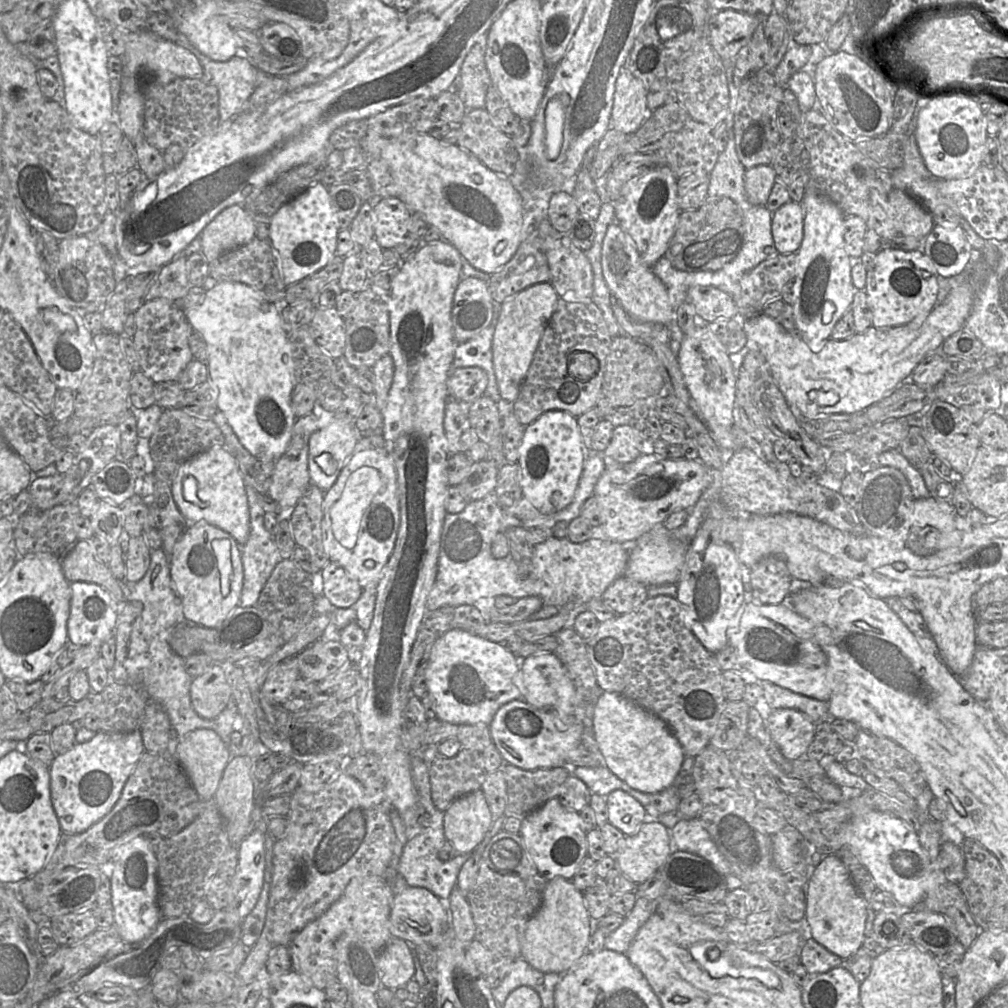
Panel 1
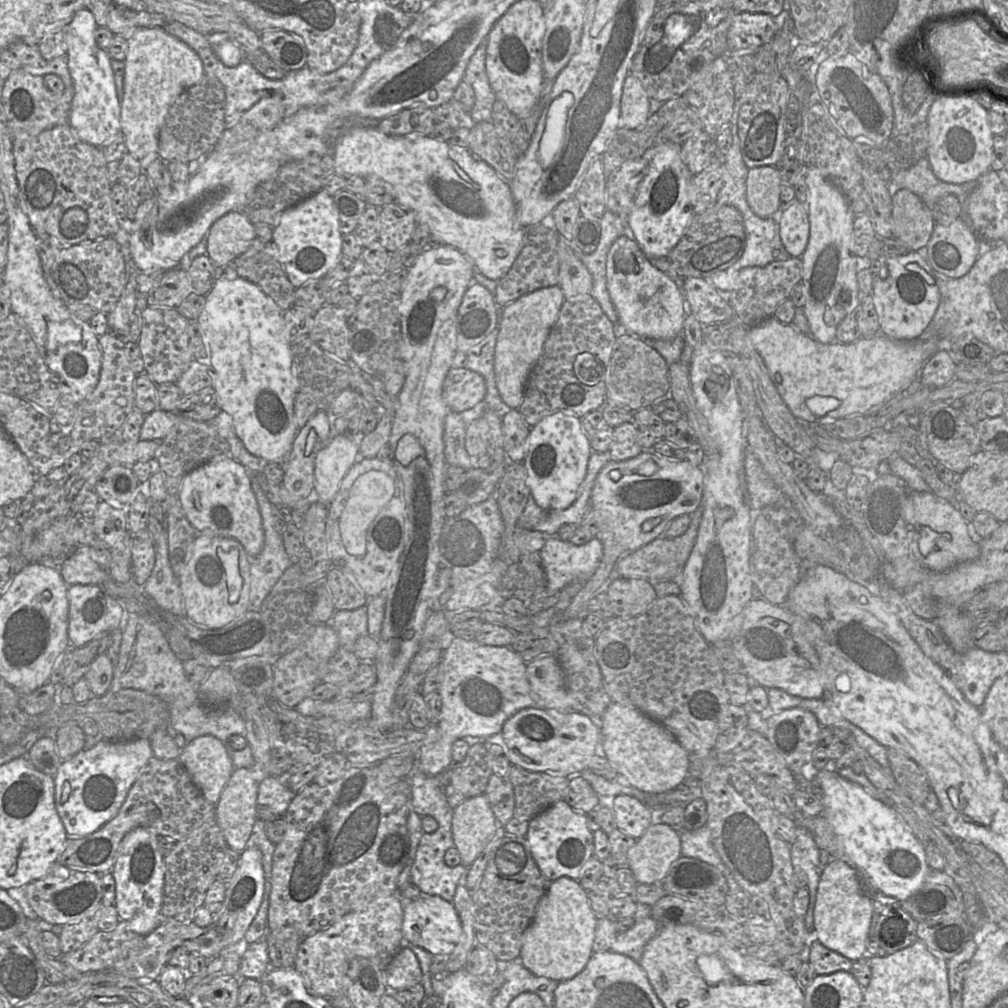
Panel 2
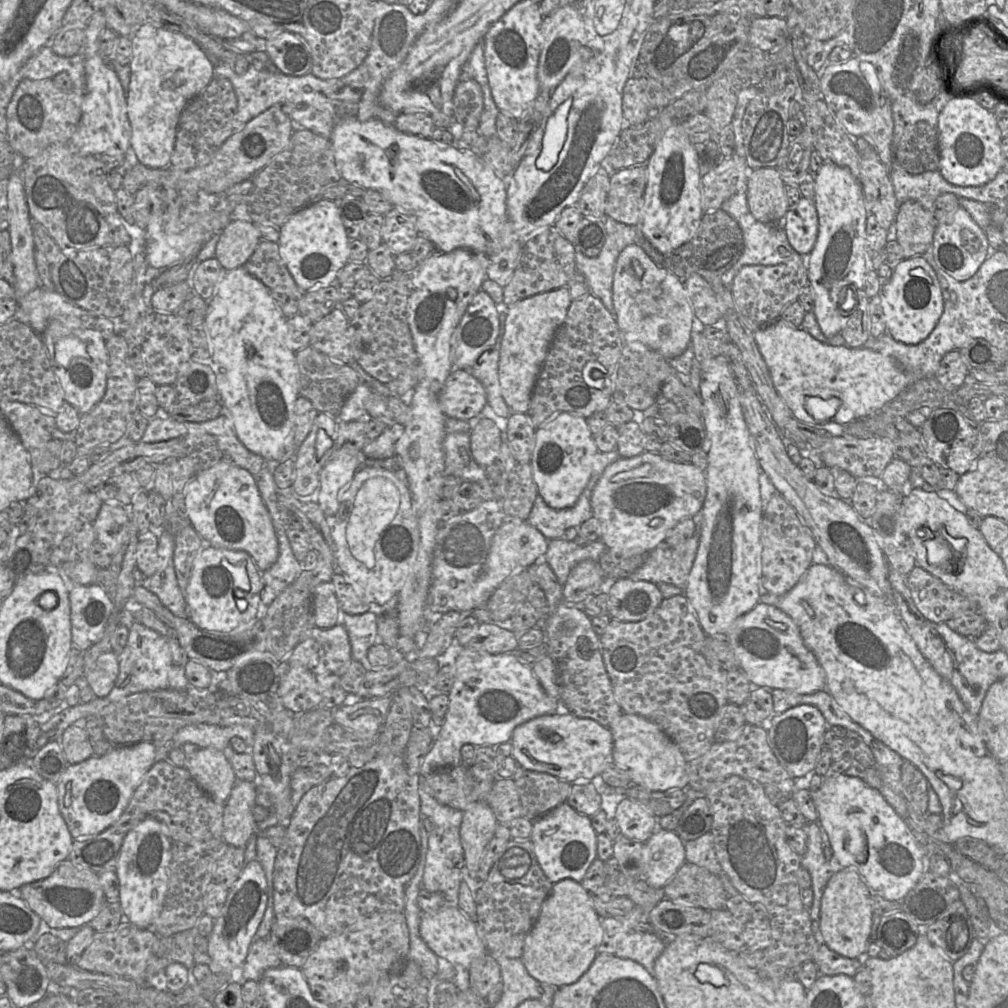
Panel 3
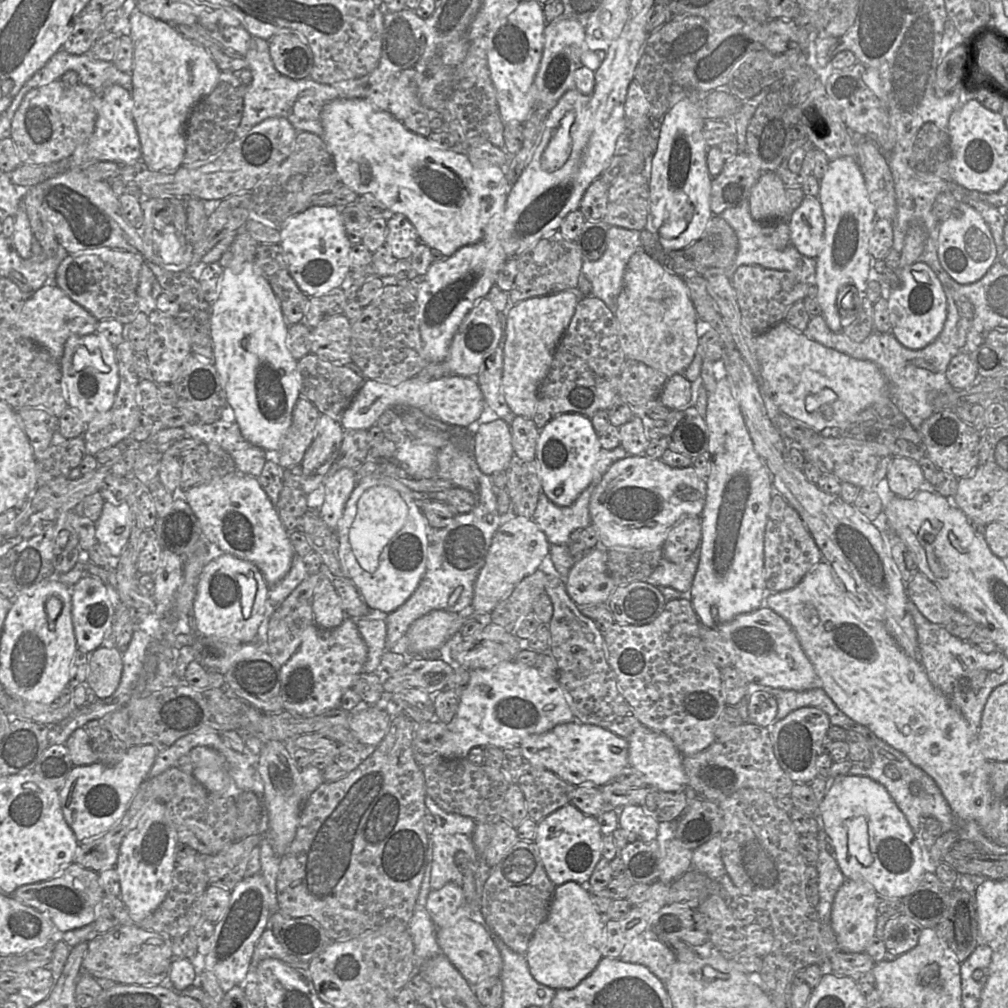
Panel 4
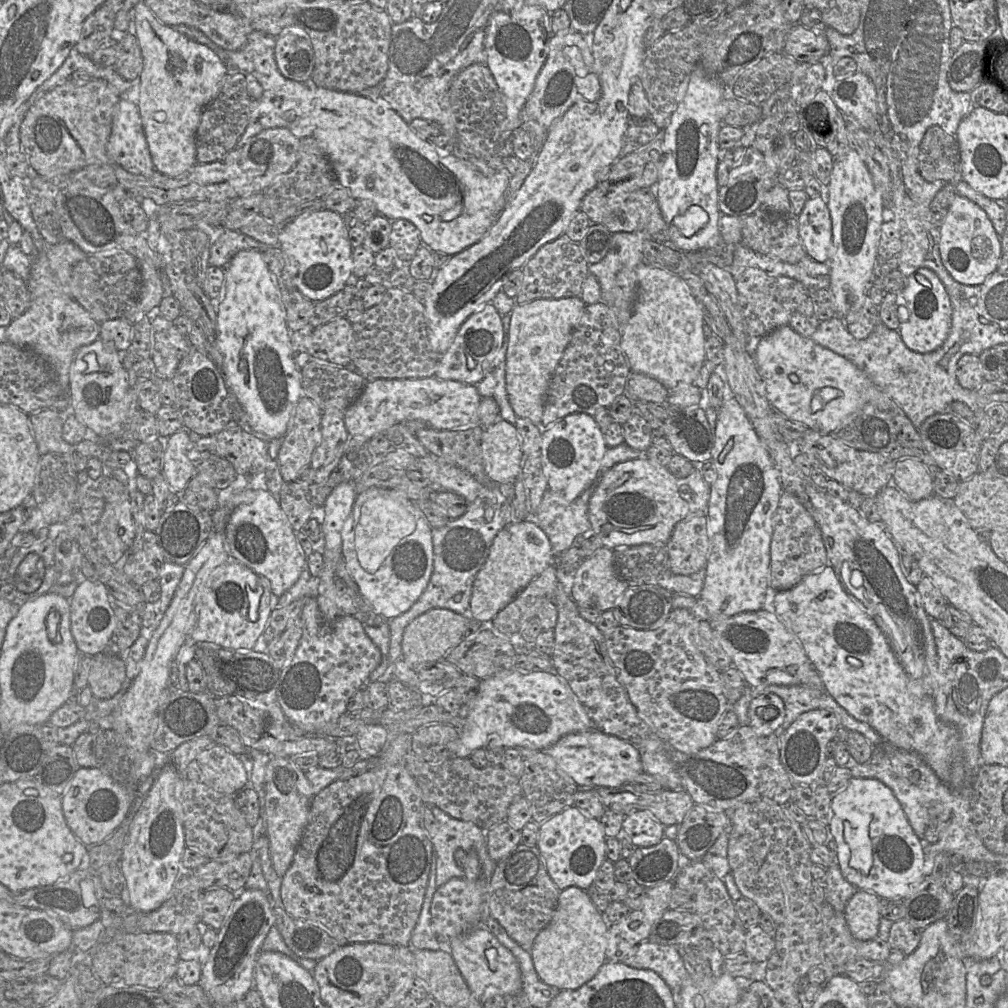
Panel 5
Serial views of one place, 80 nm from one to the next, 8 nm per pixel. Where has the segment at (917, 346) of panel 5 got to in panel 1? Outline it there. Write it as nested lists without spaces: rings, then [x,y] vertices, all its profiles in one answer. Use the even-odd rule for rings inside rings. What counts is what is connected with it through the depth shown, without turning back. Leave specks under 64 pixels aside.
[[[886,248],[875,255],[872,268],[867,270],[864,291],[872,311],[872,327],[904,326],[919,315],[928,315],[937,305],[937,272],[919,250]]]

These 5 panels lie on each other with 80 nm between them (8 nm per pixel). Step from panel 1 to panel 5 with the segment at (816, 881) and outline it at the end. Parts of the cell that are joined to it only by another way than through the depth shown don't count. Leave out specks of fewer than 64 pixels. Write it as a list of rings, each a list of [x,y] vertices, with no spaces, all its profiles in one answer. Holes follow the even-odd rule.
[[[857,890],[848,901],[843,913],[855,939],[868,941],[878,936],[881,919],[879,900],[871,892]]]

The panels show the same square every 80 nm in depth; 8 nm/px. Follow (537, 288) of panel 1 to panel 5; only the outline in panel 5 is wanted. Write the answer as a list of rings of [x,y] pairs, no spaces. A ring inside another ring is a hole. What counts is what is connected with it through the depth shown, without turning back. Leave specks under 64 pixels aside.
[[[580,297],[537,299],[515,305],[510,313],[509,343],[506,352],[506,390],[508,401],[517,417],[530,420],[540,428],[542,433],[546,430],[541,426],[541,420],[547,387],[570,342],[572,332],[583,315],[585,306],[586,304]]]

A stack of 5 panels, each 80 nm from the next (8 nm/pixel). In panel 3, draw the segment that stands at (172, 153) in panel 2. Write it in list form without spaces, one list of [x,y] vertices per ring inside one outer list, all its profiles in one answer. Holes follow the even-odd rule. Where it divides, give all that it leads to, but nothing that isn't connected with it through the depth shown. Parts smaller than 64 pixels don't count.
[[[213,75],[210,83],[190,99],[180,113],[170,164],[179,170],[190,170],[206,165],[233,134],[236,112],[237,98],[232,83],[227,78]]]

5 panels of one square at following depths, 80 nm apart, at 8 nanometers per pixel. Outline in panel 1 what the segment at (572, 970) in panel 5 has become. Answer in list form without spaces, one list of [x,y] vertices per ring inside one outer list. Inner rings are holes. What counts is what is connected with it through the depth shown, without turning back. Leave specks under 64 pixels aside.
[[[554,878],[547,881],[541,904],[526,925],[520,956],[538,971],[563,975],[587,952],[586,946],[595,928],[583,892],[578,891],[571,880]]]

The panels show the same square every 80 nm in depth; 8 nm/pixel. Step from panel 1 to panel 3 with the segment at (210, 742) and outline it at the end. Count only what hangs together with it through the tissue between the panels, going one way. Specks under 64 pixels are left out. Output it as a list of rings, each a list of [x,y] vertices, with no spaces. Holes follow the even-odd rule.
[[[200,748],[194,754],[186,756],[184,768],[218,804],[225,804],[237,781],[224,754],[213,748]]]

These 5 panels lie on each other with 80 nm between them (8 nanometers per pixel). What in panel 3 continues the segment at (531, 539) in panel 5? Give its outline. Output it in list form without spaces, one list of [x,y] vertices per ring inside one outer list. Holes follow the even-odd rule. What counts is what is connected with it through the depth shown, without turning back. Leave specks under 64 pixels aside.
[[[506,519],[496,531],[486,559],[485,573],[490,578],[490,585],[497,589],[506,578],[515,572],[541,561],[548,549],[548,542],[549,540],[538,529],[530,525],[527,520]]]

